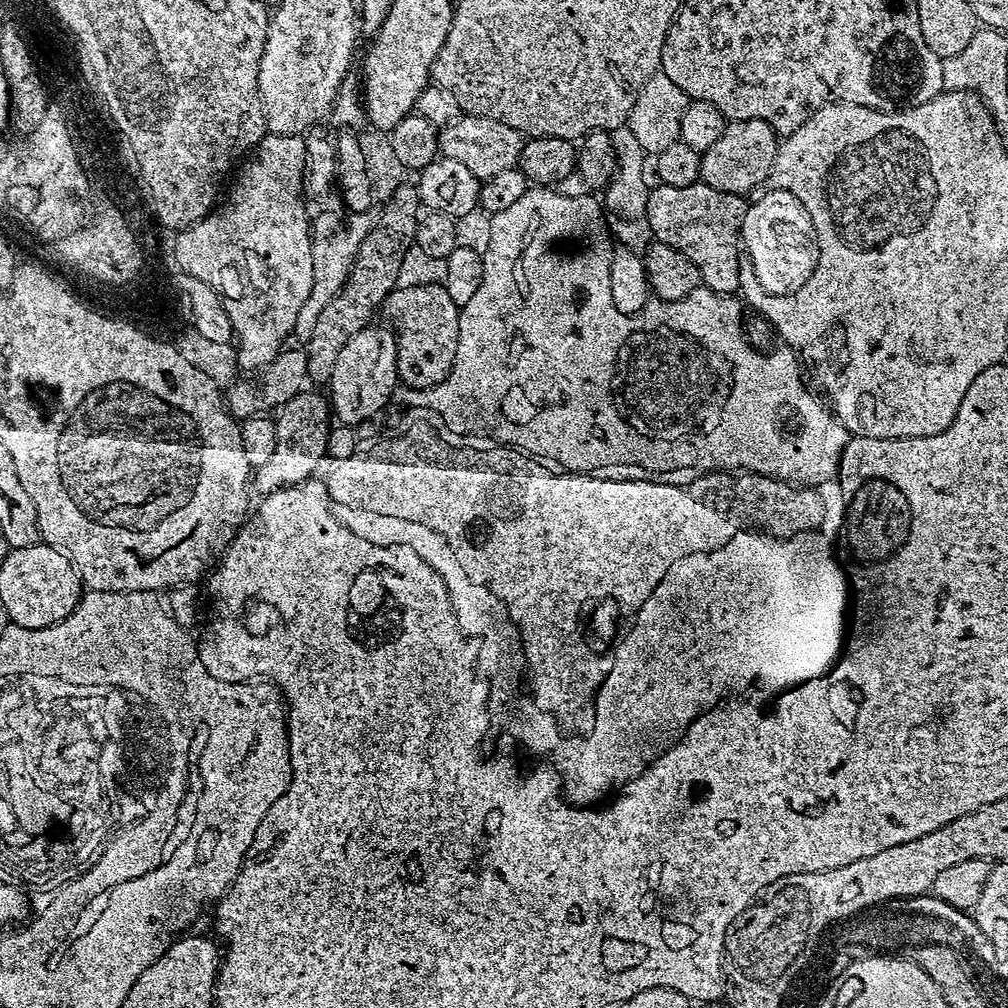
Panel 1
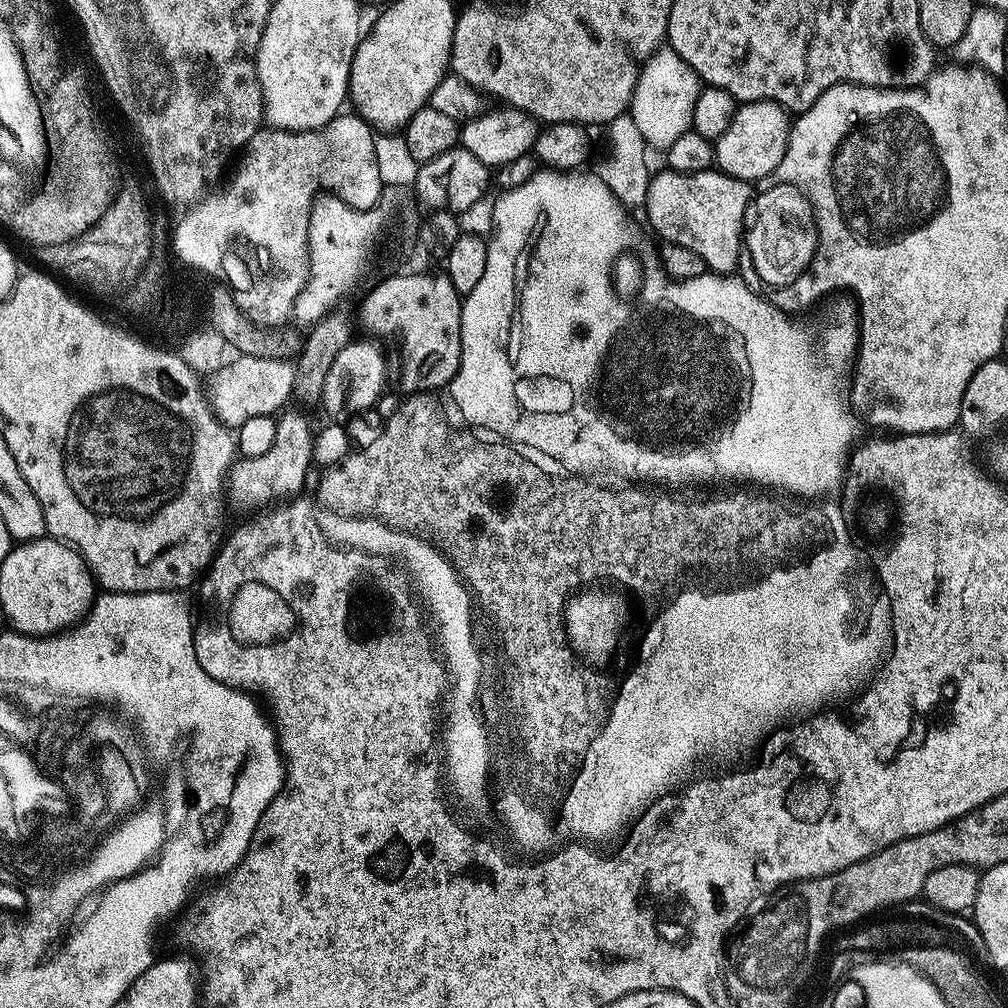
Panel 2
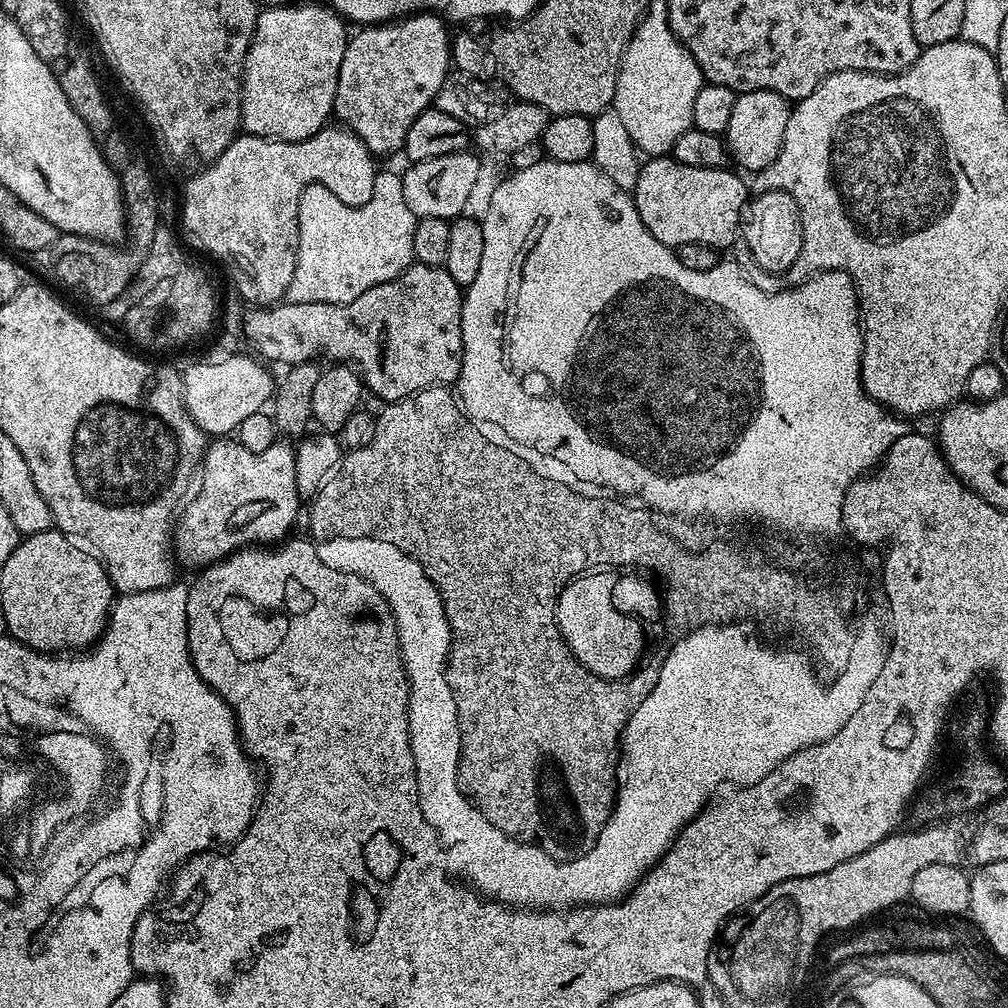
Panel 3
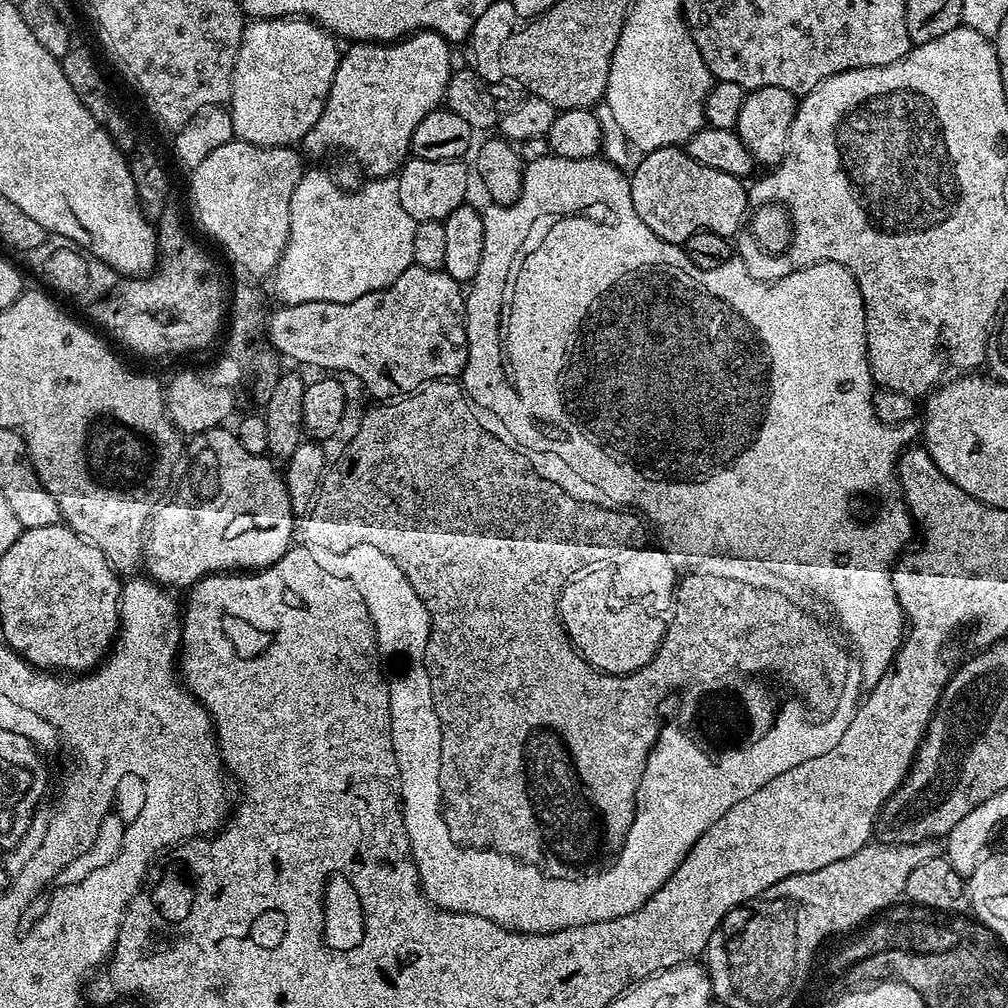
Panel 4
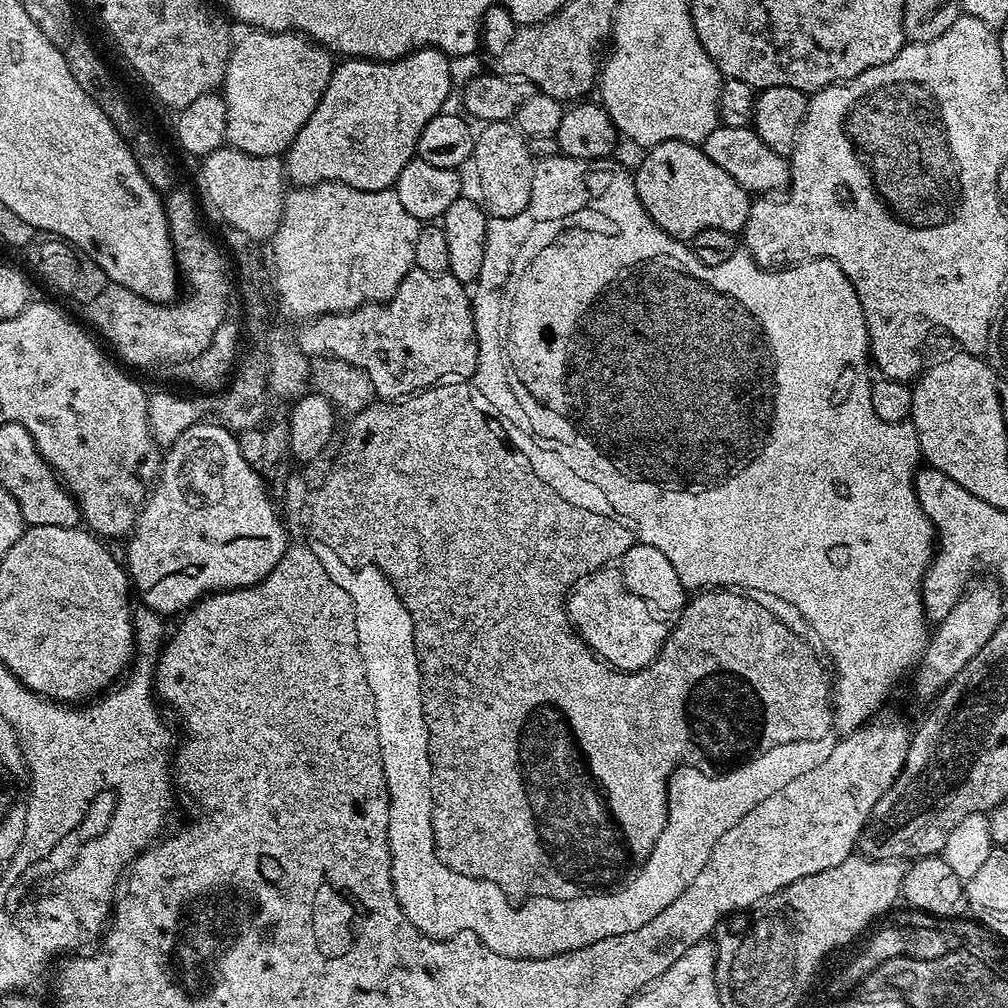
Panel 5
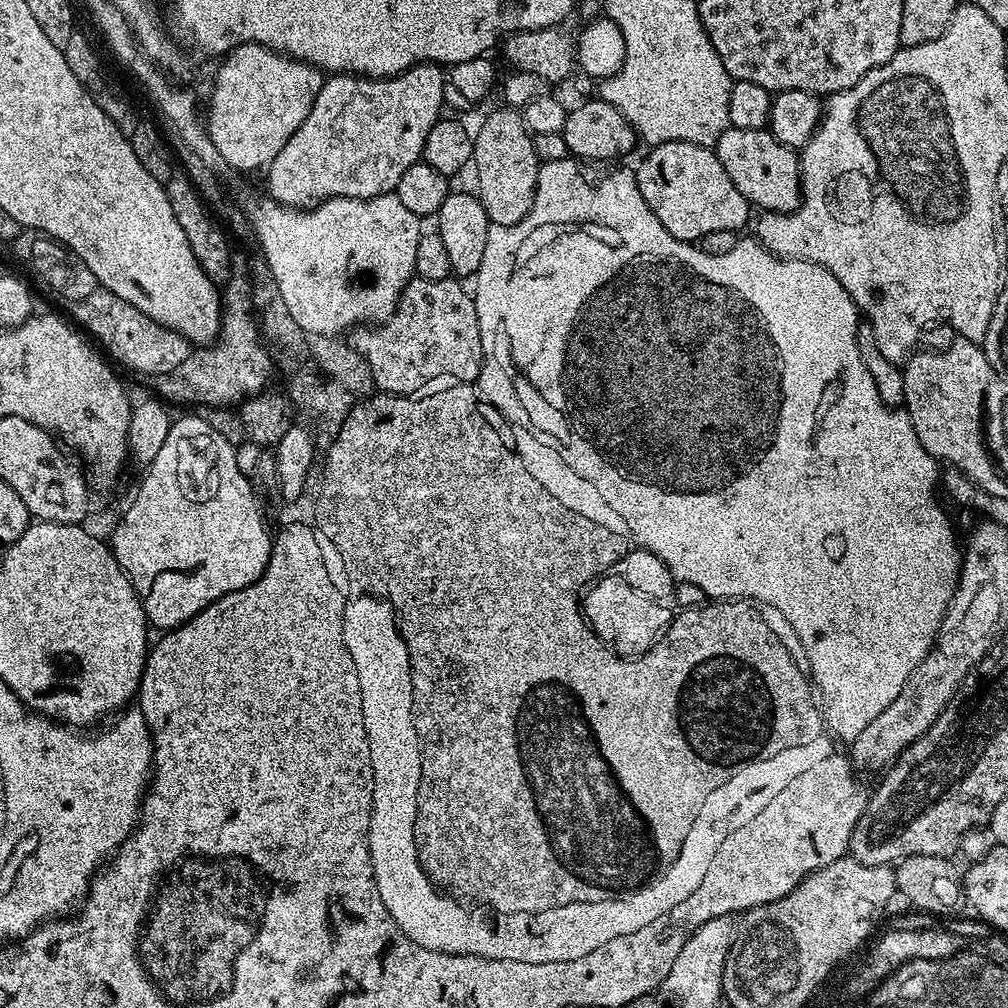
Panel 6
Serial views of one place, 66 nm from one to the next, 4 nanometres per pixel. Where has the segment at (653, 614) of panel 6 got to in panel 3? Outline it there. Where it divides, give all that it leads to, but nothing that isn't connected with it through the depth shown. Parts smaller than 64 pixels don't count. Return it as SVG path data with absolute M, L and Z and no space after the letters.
M592 570L573 577L556 601L556 621L560 633L580 664L594 674L619 681L632 674L644 650L643 623L626 613L620 613L609 599L617 577L608 570Z

